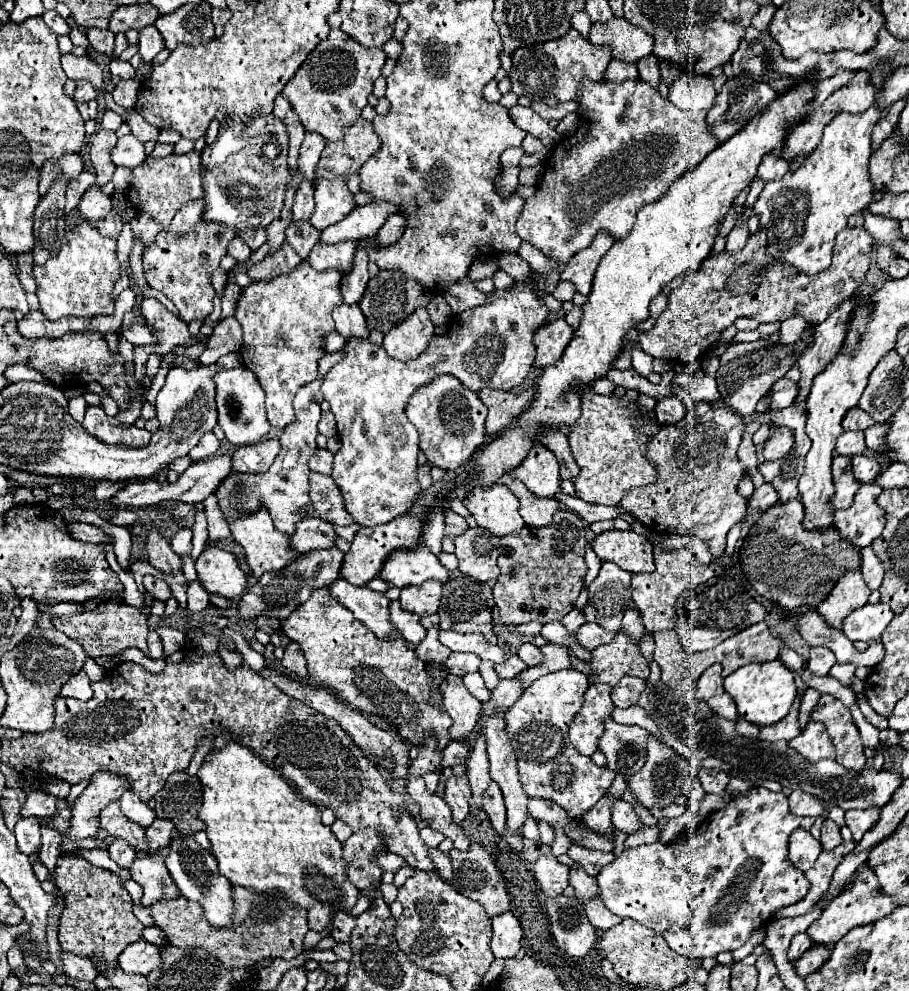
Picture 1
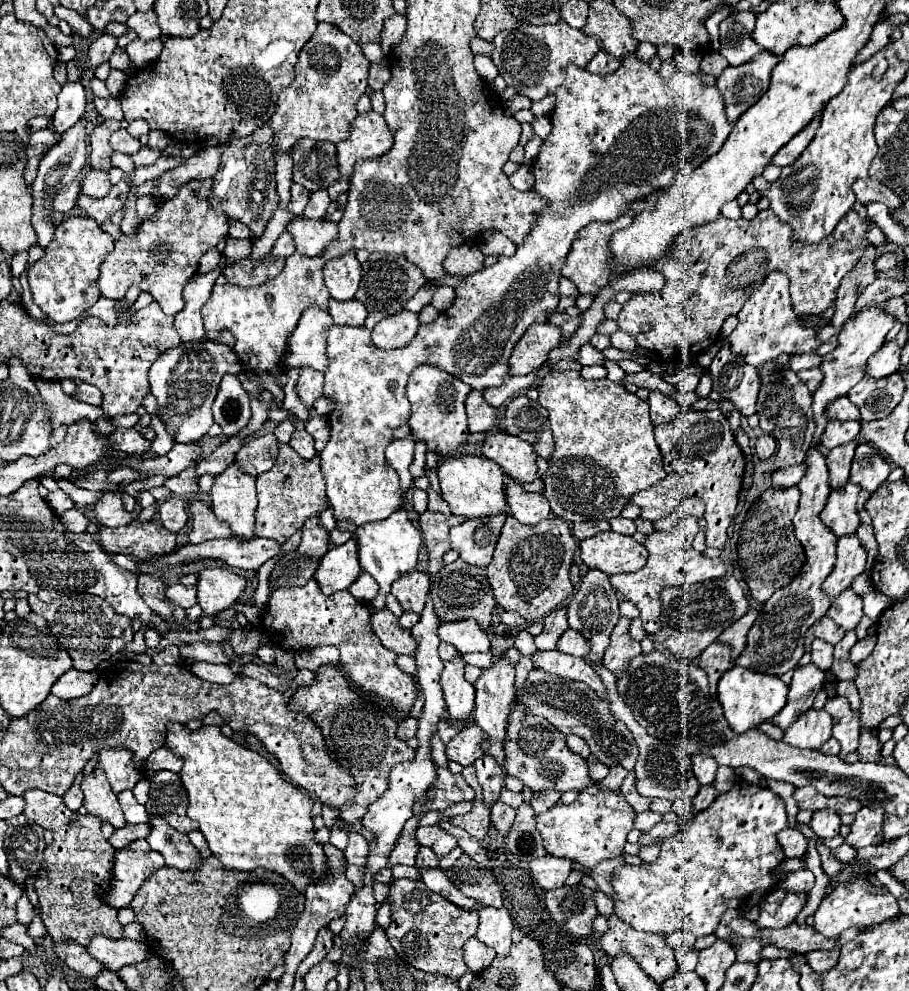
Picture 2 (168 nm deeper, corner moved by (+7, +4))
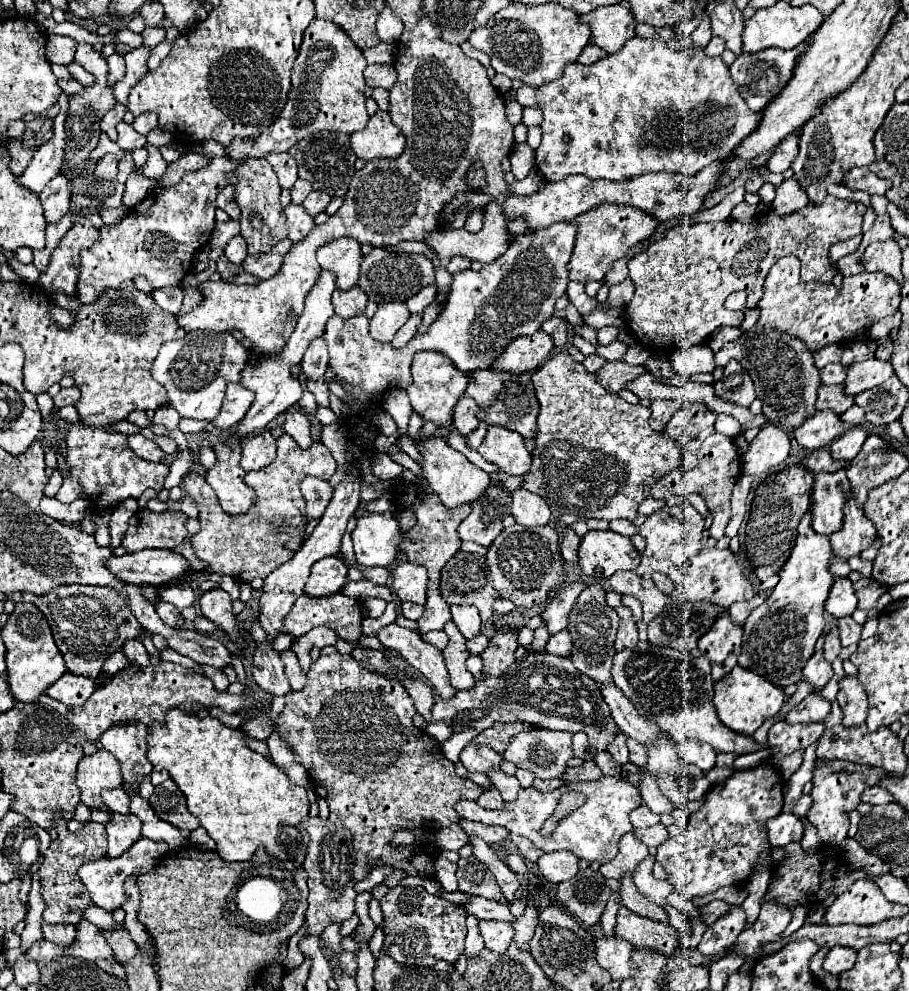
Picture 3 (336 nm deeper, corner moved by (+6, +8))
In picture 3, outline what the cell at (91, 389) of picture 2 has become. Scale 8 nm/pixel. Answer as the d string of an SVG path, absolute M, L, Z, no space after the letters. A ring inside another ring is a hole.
M68 387L68 389L60 389L60 393L54 397L54 405L60 409L64 405L74 405L80 397L80 391L76 387Z

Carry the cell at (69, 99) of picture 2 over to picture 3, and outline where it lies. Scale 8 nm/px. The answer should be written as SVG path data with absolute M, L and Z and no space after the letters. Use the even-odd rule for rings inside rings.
M62 93L58 103L60 103L60 113L54 119L54 137L34 153L30 165L18 177L18 183L34 193L40 193L44 185L56 177L64 159L64 137L66 137L64 121L68 111L68 95Z

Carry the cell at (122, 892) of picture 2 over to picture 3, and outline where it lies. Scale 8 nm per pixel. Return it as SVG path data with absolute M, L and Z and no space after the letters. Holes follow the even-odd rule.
M142 837L124 855L120 855L116 859L104 857L104 859L90 861L90 863L82 865L80 871L78 871L78 877L86 885L86 889L90 893L90 899L92 899L92 905L102 907L106 911L114 911L114 909L120 909L124 905L124 901L126 901L126 893L124 893L124 881L126 881L126 877L148 873L150 869L154 869L154 865L166 853L168 853L168 845L164 841L150 841L150 839Z

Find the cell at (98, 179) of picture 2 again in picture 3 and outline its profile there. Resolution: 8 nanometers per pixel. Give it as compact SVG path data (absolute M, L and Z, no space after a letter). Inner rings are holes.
M104 155L98 163L96 163L96 177L100 179L114 179L116 177L116 167L118 167L118 159L114 155Z

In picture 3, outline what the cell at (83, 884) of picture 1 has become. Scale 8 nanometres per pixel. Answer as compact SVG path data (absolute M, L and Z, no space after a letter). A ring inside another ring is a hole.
M56 815L54 819L56 831L58 831L58 841L52 841L52 845L44 853L44 863L40 867L40 877L42 877L42 897L46 901L46 911L44 911L44 921L46 923L80 923L82 921L82 911L90 905L90 895L84 889L78 869L86 861L96 861L106 857L106 829L100 823L86 823L82 829L76 833L70 833L64 818Z

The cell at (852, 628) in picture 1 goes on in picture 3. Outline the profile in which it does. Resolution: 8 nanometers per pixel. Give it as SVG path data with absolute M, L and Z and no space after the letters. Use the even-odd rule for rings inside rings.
M834 577L834 585L830 589L824 609L834 617L846 617L856 611L856 605L858 605L858 599L854 595L852 581L846 577Z

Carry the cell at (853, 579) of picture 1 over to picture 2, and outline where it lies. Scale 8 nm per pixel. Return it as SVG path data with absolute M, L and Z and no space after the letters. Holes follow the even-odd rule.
M855 535L841 537L837 541L837 561L833 571L823 583L823 593L829 597L829 601L833 601L837 593L851 587L851 583L863 573L865 559L867 559L867 551L861 547Z

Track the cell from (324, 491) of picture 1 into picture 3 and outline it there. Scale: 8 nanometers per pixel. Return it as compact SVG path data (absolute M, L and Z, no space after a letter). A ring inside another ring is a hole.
M282 435L278 441L278 457L274 463L260 471L246 473L246 485L252 485L256 493L256 503L238 517L230 517L216 499L214 489L204 481L202 475L190 473L184 479L184 491L192 495L200 509L202 531L190 539L194 553L212 565L220 575L230 575L238 581L250 583L256 577L266 579L276 567L290 561L294 553L306 541L306 503L302 501L300 481L308 475L330 479L336 471L336 461L330 451L320 443L312 443L310 449L302 449L290 435Z

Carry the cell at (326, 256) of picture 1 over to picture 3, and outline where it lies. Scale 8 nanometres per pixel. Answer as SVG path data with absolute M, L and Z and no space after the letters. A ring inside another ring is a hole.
M290 203L288 207L284 207L284 215L286 215L288 231L290 231L288 237L292 243L302 241L314 229L314 219L304 211L302 205Z

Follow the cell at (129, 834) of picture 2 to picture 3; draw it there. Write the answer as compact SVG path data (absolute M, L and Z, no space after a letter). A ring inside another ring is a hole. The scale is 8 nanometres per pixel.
M110 815L110 821L106 823L106 833L108 833L108 857L120 857L134 841L138 841L140 835L140 825L138 817L134 815Z

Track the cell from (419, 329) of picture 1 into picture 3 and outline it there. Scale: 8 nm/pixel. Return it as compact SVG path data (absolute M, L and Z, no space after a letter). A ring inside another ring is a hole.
M382 303L376 309L376 315L370 319L370 335L376 341L390 343L396 331L408 321L410 311L404 303Z

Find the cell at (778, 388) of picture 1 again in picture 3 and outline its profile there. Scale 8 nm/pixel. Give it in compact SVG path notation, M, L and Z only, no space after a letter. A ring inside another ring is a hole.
M840 363L826 365L824 369L820 369L820 375L822 375L822 385L836 385L836 383L844 383L846 369Z

